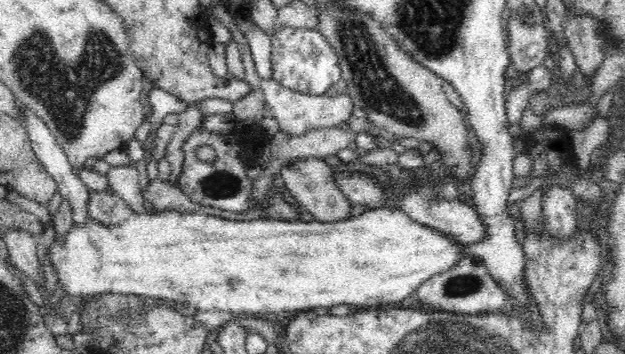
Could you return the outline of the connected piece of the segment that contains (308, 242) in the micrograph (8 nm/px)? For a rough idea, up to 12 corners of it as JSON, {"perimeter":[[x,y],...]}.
{"perimeter":[[393,208],[339,222],[89,218],[64,294],[197,311],[381,308],[465,248]]}

